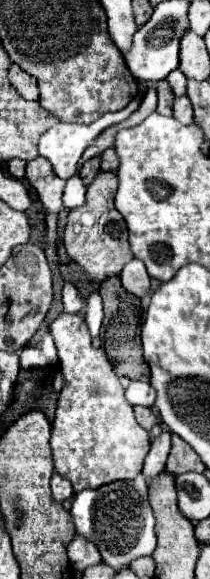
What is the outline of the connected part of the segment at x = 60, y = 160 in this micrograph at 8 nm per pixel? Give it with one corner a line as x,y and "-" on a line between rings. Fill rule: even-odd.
126,105
118,113
106,113
98,121
90,125
78,125
78,123
56,123
52,129
48,129
40,141
38,151
44,155
58,177
68,179
78,171
78,159
82,157
84,149
110,125
116,125
124,119
128,119
134,111

